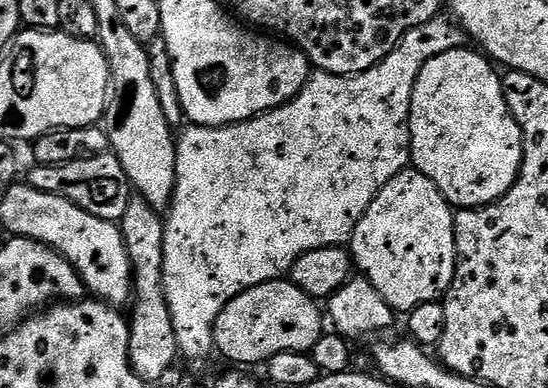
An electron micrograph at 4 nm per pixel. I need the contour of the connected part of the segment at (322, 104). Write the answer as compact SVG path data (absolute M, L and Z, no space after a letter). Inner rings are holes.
M440 16L429 20L429 24L421 24L409 32L405 32L403 39L373 68L369 68L360 74L325 74L322 72L312 73L307 83L301 88L301 92L285 104L273 108L264 114L258 114L244 122L238 122L232 126L197 126L188 125L178 135L175 144L175 196L171 199L171 205L165 214L163 231L163 291L165 300L169 304L169 316L173 320L173 332L177 336L177 348L180 355L187 358L207 358L213 354L215 344L215 321L217 316L241 292L249 288L257 288L257 284L280 281L284 276L290 275L293 264L305 252L313 252L317 248L329 248L330 246L343 246L350 243L351 234L357 228L361 216L373 204L377 192L393 180L402 170L411 166L411 127L408 125L411 112L411 97L413 96L413 84L417 76L421 76L421 68L433 60L433 56L441 56L450 50L460 49L464 45L465 35L454 21Z

